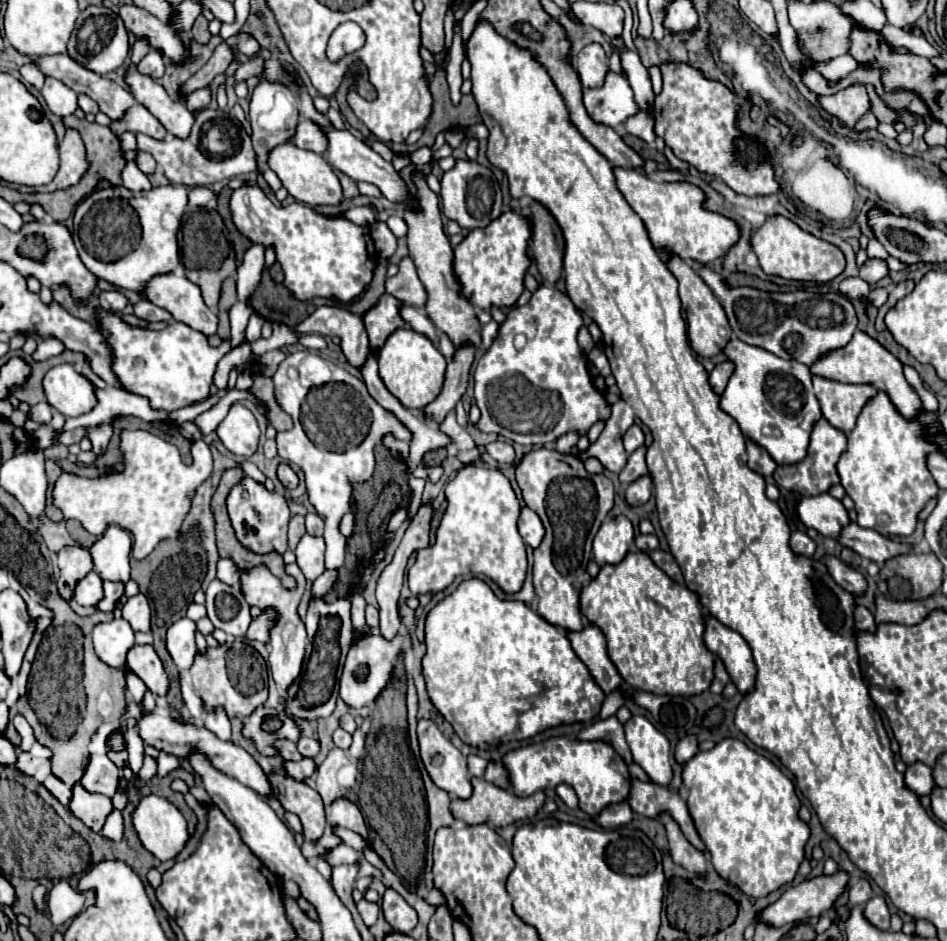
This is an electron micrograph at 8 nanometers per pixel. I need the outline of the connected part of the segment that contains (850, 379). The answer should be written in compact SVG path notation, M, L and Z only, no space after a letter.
M857 331L853 335L853 339L849 341L849 345L837 349L837 353L829 353L829 357L821 357L821 361L817 361L817 365L811 367L811 373L819 375L819 377L825 377L825 379L841 381L841 383L873 385L877 391L887 393L891 403L895 405L895 409L909 421L917 421L917 417L925 411L923 403L921 403L921 397L907 383L907 379L903 375L901 361L897 357L893 357L885 347L881 347L875 339L871 339L863 331Z

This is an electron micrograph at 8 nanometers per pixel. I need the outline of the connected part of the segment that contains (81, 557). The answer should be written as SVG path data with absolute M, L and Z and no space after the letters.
M79 545L63 547L59 551L59 569L61 569L61 577L57 581L59 593L61 593L61 597L71 599L75 583L93 569L91 553Z

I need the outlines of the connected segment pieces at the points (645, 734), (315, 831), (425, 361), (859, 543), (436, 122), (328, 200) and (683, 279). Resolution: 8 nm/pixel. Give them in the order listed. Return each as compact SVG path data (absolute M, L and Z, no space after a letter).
M631 717L625 723L625 737L633 759L657 785L669 785L673 779L671 749L667 737L645 717Z
M269 775L269 781L279 803L301 819L305 839L319 839L325 829L325 811L319 793L287 775Z
M401 327L389 335L389 339L385 341L385 345L377 355L377 361L379 361L379 377L383 379L385 387L407 409L423 409L437 397L437 393L443 387L447 367L445 357L427 337L421 337L409 327Z
M849 523L847 527L843 527L837 537L837 543L841 547L853 549L863 559L869 559L875 563L885 563L887 559L901 555L901 553L907 553L911 549L909 545L895 543L889 537L883 537L873 529L859 527L857 523Z
M437 69L437 75L431 81L431 93L433 93L433 101L435 101L433 103L433 117L429 119L429 125L425 127L421 139L415 145L405 145L405 143L389 145L393 151L411 155L413 151L417 151L423 145L433 147L433 141L435 141L437 133L441 133L445 129L453 129L453 127L467 129L469 125L481 121L473 95L463 95L463 99L461 99L461 103L457 107L451 105L449 85L447 85L445 73L441 69Z
M281 143L269 151L267 163L275 171L275 175L281 179L281 183L289 191L289 195L293 195L297 201L303 201L303 203L315 207L315 205L337 205L343 197L335 171L329 167L329 163L321 155L317 155L313 151L299 149L293 143Z
M671 257L667 267L679 281L679 297L681 297L683 309L687 313L687 333L689 333L689 343L691 343L693 351L701 357L715 357L715 355L723 353L731 339L731 329L729 329L721 303L717 301L713 291L703 283L703 279L691 269L691 265L687 261L683 261L679 257Z

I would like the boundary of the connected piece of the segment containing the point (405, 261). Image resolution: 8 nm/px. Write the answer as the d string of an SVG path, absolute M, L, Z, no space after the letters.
M403 257L399 263L399 273L395 277L389 277L385 281L385 291L393 297L397 297L405 305L423 307L427 293L423 289L423 283L417 277L415 265L411 257Z

